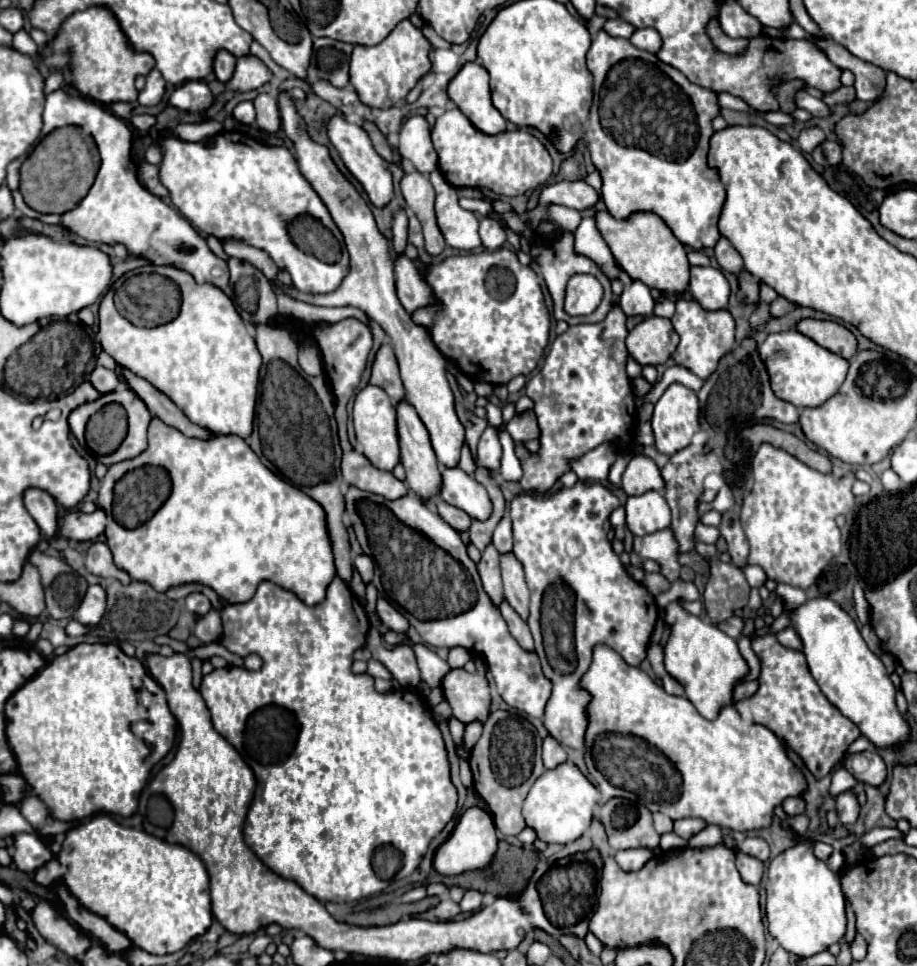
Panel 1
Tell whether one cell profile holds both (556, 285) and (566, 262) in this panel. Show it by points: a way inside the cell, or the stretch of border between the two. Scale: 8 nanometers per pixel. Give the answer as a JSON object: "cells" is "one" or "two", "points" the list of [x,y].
{"cells":"one","points":[[561,274]]}

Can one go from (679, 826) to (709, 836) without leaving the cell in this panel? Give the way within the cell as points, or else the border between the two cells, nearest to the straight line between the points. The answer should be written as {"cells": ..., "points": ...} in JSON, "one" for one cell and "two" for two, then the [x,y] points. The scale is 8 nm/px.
{"cells":"two","points":[[687,840],[690,839],[692,835],[696,835],[696,833],[699,833],[704,827],[707,827],[707,824]]}

